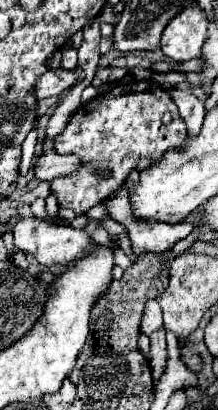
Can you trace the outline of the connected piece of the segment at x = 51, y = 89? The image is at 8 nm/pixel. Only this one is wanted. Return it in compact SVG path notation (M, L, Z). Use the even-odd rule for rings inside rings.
M63 68L47 70L39 82L33 86L33 94L37 98L49 98L49 96L59 96L65 90L69 90L75 84L75 72L67 72Z

